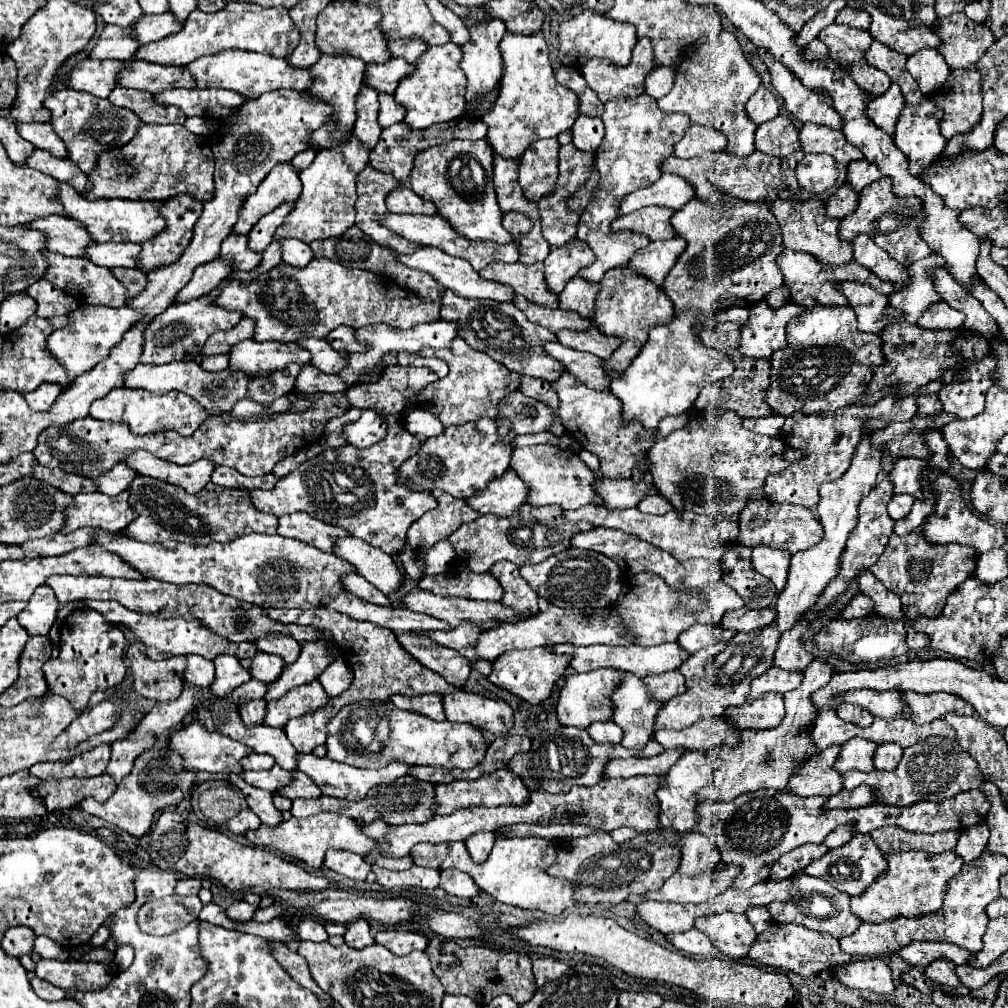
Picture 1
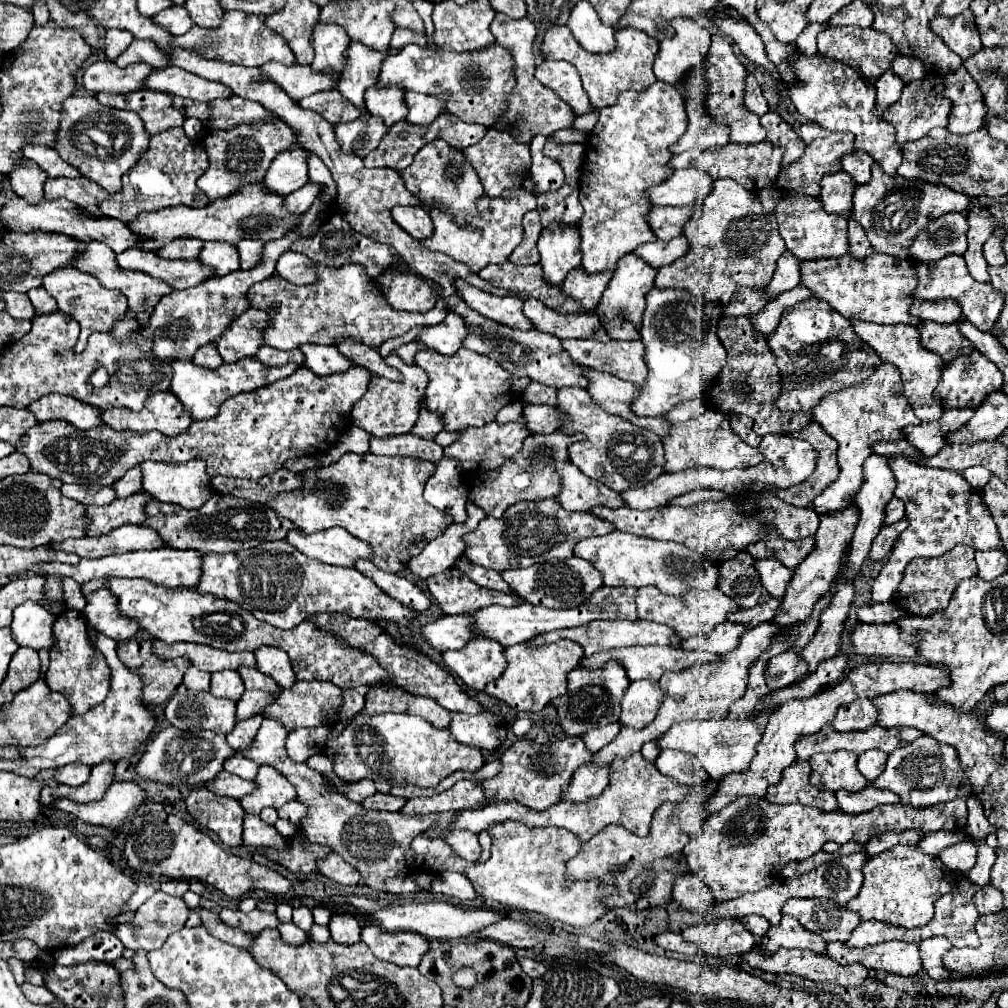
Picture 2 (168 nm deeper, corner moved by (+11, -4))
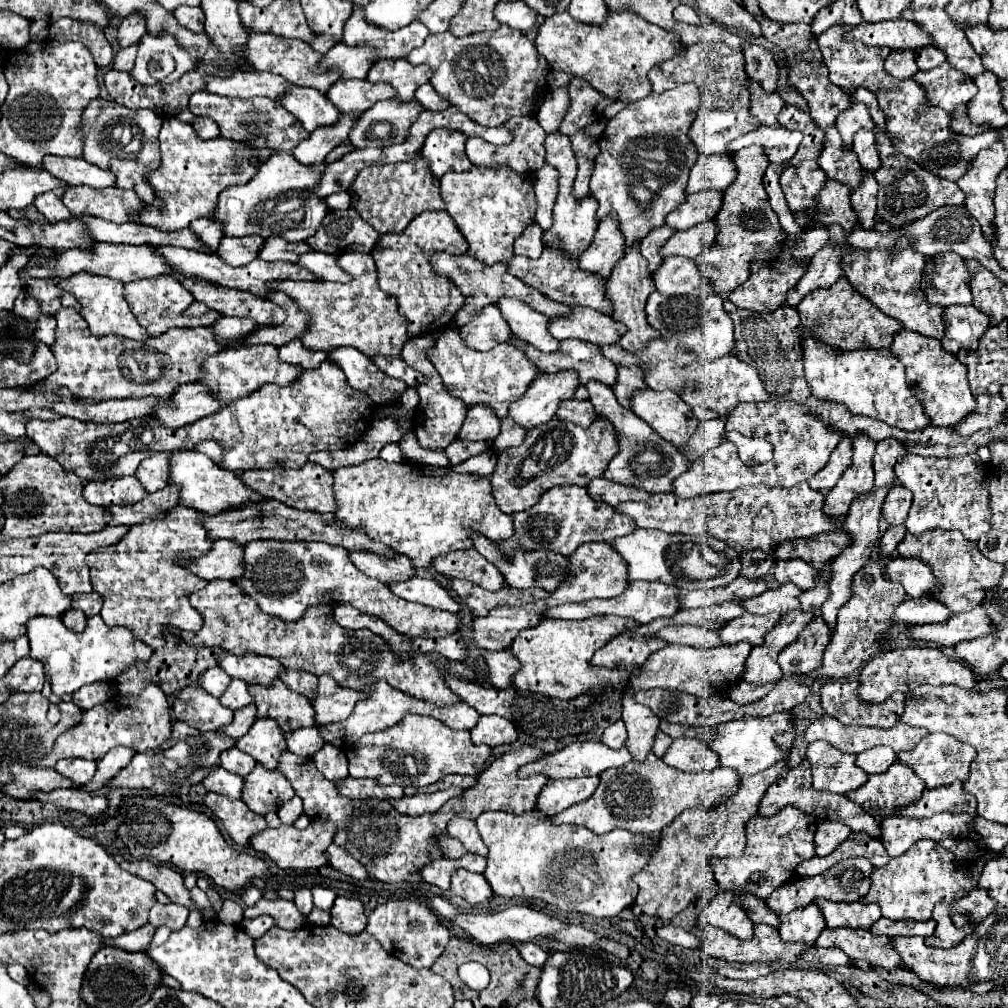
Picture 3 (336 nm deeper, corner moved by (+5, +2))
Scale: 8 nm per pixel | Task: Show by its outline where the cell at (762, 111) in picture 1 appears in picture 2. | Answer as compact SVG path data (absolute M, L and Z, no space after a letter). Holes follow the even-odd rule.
M750 71L746 75L746 95L744 95L744 103L756 115L764 115L764 113L770 111L764 95L762 95L762 89L760 89L758 81L756 81L756 77Z

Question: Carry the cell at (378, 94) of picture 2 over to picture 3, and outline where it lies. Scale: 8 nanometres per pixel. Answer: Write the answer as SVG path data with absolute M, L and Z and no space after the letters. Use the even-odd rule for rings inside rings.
M382 59L368 73L370 83L392 85L396 89L396 99L402 103L412 101L416 89L428 83L430 77L432 75L426 65L414 67L406 59Z

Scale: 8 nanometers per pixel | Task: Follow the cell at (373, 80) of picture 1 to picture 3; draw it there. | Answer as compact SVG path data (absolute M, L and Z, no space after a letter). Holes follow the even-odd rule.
M502 25L498 31L474 33L468 37L456 37L450 31L438 33L438 35L428 35L424 45L414 49L406 57L406 61L410 65L428 65L432 69L430 85L436 89L436 93L446 97L446 101L450 105L458 107L472 121L476 121L484 127L504 125L514 115L534 115L548 93L546 73L550 71L550 67L548 67L546 59L536 51L536 47L526 39L524 33L514 31L508 25Z

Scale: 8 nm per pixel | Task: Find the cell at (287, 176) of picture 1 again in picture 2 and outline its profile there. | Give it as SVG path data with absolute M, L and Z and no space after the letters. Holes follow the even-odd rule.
M292 145L288 151L282 151L270 165L268 175L264 175L264 187L268 191L290 195L308 183L308 157L310 153L304 147Z

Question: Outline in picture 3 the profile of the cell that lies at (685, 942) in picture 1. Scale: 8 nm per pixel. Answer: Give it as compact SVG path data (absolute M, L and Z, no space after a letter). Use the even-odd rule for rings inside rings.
M668 925L668 927L660 927L658 931L658 937L672 943L672 945L680 945L680 947L690 947L690 949L696 949L700 947L700 937L682 929L682 927L674 927L674 925Z

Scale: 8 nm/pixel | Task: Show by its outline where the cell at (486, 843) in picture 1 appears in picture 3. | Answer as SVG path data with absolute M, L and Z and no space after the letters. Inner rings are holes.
M454 817L450 823L448 823L448 835L462 841L464 847L468 849L468 853L474 853L474 855L482 855L486 857L488 855L488 847L484 845L480 833L478 833L478 827L474 821L470 819L460 819L460 817Z

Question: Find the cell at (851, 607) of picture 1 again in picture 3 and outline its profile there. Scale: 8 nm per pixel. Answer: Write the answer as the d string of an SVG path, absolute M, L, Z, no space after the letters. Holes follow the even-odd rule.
M908 597L902 601L902 605L898 605L896 617L906 625L912 625L912 623L922 625L922 623L946 621L950 617L950 611L930 597L922 597L922 599Z

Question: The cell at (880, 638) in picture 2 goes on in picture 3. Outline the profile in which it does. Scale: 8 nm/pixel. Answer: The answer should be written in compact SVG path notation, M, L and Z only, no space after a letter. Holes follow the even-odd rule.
M978 605L974 611L952 615L950 619L946 619L942 623L910 625L910 627L906 627L904 633L914 641L926 641L932 645L954 647L958 641L984 637L992 631L994 631L994 627L990 625L990 619L986 617L984 607Z

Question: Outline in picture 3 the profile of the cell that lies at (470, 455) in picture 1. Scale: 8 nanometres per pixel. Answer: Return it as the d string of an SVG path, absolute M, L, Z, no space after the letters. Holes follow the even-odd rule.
M560 371L560 373L538 373L530 383L526 395L510 405L508 415L516 425L524 429L538 427L554 417L558 401L572 399L574 389L578 387L578 375L574 371Z

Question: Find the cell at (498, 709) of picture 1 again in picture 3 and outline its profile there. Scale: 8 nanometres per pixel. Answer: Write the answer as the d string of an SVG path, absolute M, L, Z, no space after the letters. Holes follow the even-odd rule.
M482 715L478 719L478 725L474 729L470 729L470 733L472 733L474 745L486 743L490 747L496 747L502 743L512 743L518 737L514 723L506 721L498 715Z

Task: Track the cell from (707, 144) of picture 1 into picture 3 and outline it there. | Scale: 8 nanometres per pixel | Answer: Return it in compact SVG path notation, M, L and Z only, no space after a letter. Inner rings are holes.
M696 43L686 47L686 51L678 57L672 57L670 61L664 61L662 65L656 65L648 79L652 83L654 91L662 91L664 85L678 85L678 83L696 83L700 89L700 109L696 115L696 121L692 123L688 137L698 147L700 153L712 155L712 153L726 153L726 145L756 129L760 121L748 113L750 99L748 99L748 87L746 87L746 73L744 73L744 57L740 51L730 49L724 43Z

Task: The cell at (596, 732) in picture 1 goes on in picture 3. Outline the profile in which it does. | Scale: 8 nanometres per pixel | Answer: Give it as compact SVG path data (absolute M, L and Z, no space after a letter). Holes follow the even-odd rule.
M618 719L618 721L614 721L610 727L606 727L606 731L602 733L600 741L602 741L604 745L608 745L610 749L622 747L624 741L626 741L626 727L624 727L624 721Z

